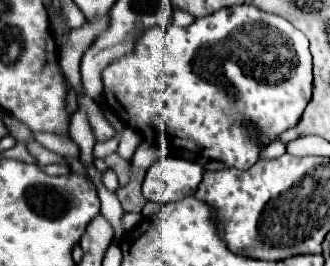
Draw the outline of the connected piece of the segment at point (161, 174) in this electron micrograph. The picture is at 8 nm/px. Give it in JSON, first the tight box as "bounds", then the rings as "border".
{"bounds":[142,154,204,204],"border":[[[164,154],[146,172],[142,194],[146,200],[154,200],[158,204],[176,202],[196,194],[202,174],[204,168],[200,168],[198,162]]]}

